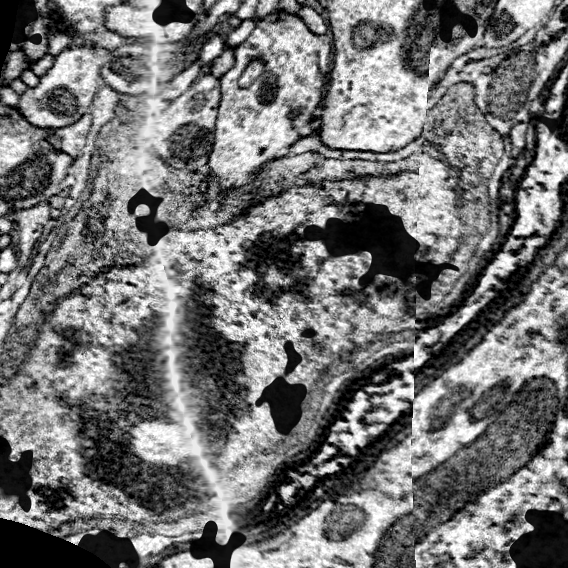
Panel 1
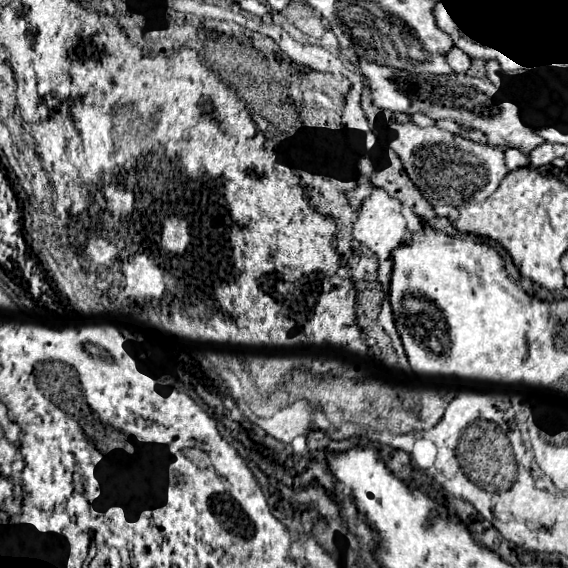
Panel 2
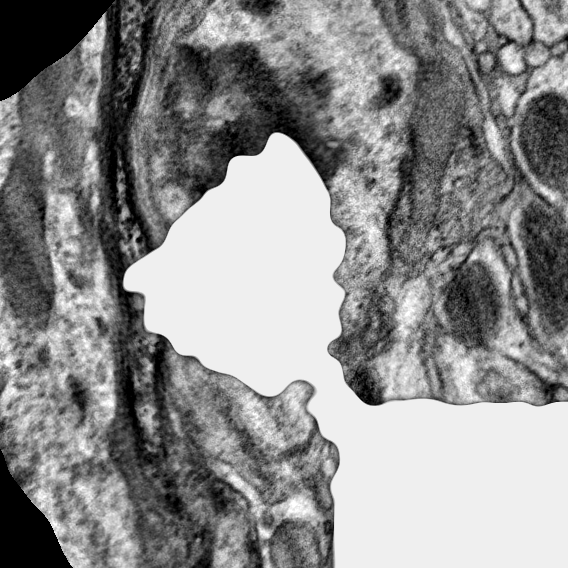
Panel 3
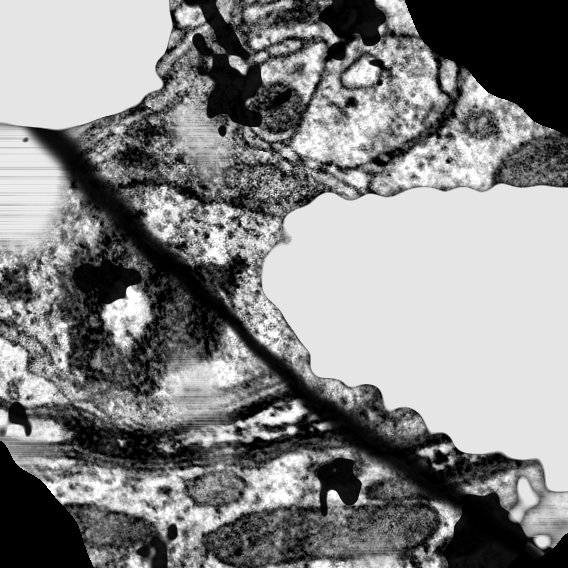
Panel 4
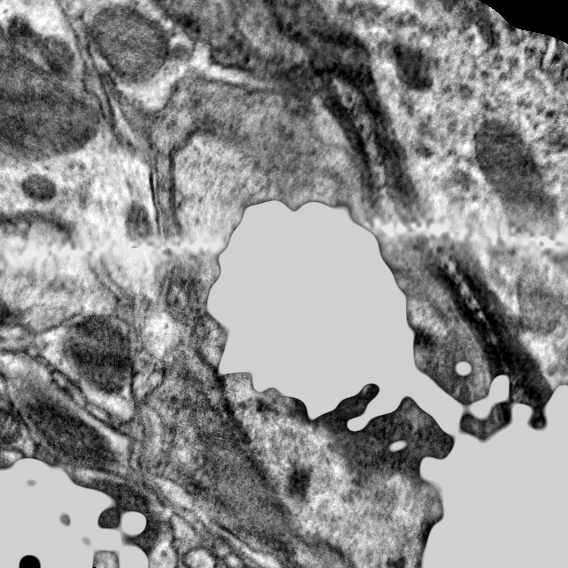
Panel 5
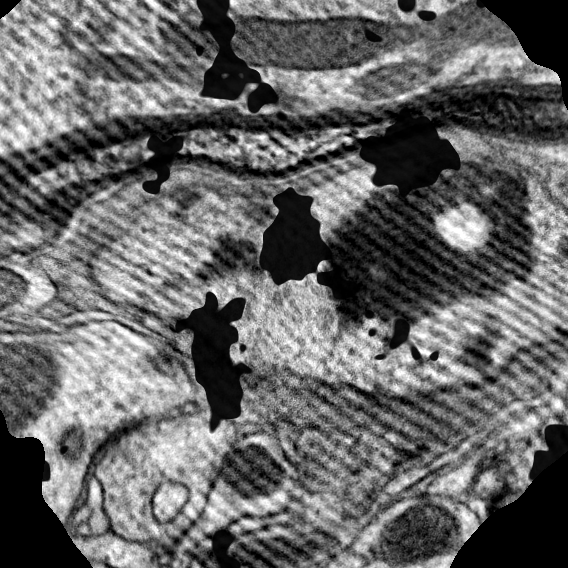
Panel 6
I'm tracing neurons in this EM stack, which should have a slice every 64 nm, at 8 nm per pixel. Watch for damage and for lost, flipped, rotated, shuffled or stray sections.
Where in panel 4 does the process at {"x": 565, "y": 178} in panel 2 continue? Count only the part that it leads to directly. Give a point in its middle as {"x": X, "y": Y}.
{"x": 348, "y": 128}

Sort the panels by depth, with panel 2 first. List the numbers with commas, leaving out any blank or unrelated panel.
2, 5, 3, 6, 4, 1

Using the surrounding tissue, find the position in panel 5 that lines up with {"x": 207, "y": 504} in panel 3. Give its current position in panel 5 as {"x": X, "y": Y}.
{"x": 253, "y": 36}

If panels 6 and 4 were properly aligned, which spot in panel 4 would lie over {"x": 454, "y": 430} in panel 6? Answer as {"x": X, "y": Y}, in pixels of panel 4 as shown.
{"x": 115, "y": 145}

